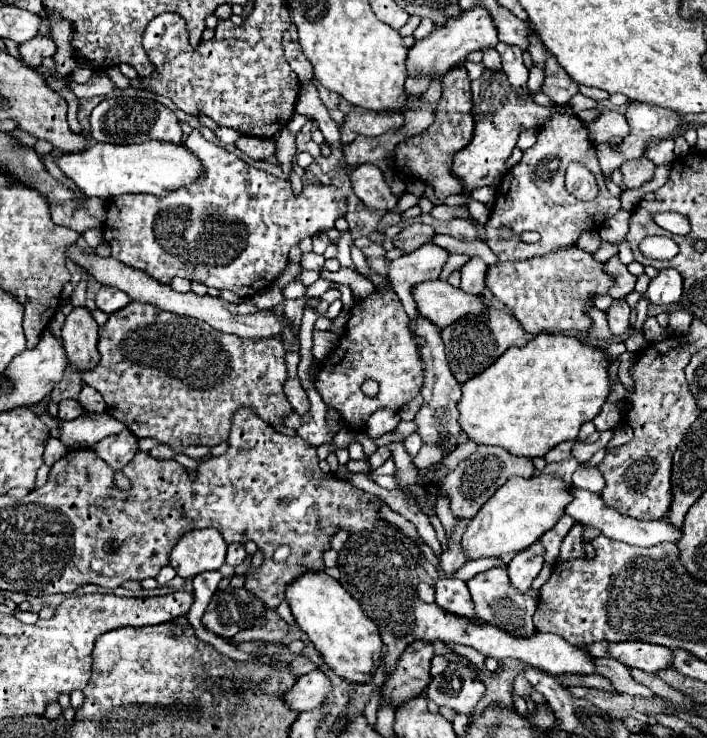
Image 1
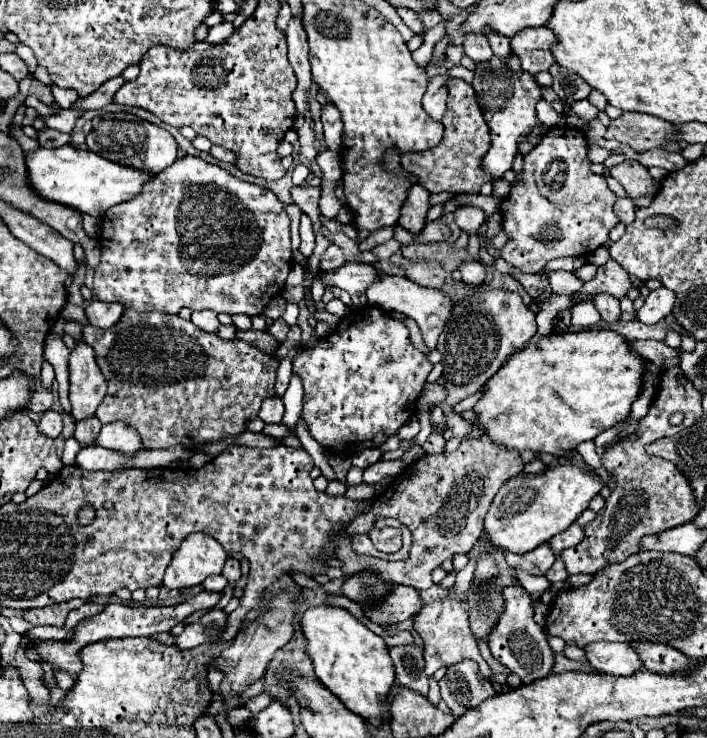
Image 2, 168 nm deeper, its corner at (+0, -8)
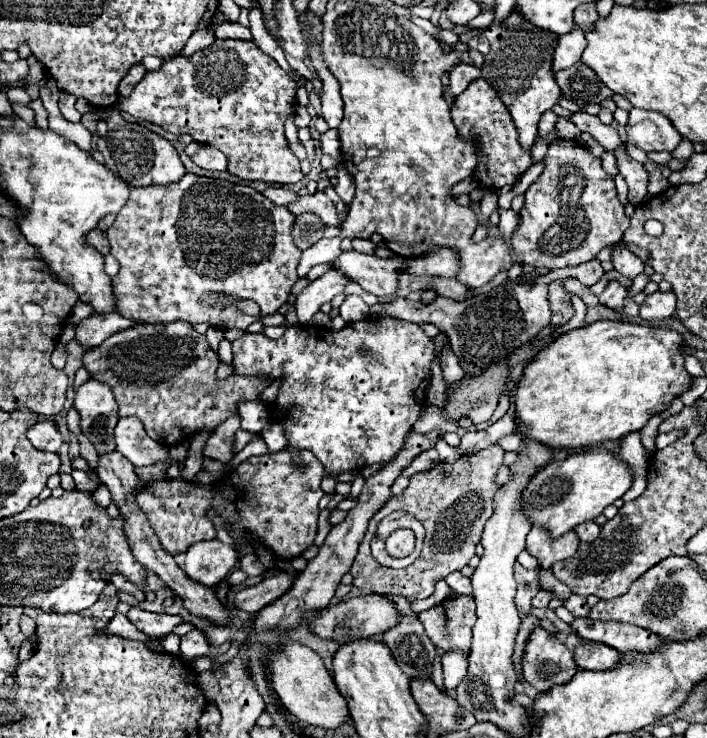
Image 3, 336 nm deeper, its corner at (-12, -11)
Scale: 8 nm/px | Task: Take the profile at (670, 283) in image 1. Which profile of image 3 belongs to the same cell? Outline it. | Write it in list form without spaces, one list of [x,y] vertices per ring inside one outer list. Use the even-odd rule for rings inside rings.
[[[654,292],[648,294],[644,304],[640,306],[642,320],[664,320],[676,312],[676,296],[674,292]]]

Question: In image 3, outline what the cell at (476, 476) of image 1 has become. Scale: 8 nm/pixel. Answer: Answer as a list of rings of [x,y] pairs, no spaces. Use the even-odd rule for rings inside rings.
[[[490,446],[476,454],[464,454],[454,464],[438,464],[432,470],[418,472],[410,478],[408,488],[400,496],[392,496],[386,506],[372,516],[370,526],[360,542],[358,556],[350,568],[350,574],[354,576],[354,586],[364,588],[374,594],[396,594],[410,600],[416,598],[428,598],[434,590],[434,584],[438,580],[444,580],[450,572],[462,570],[474,556],[474,548],[480,542],[482,530],[486,520],[492,516],[492,496],[500,488],[494,484],[494,474],[498,472],[504,458],[504,450],[500,446]],[[394,510],[404,510],[412,516],[416,516],[424,528],[426,538],[422,546],[420,558],[412,562],[412,566],[406,566],[402,570],[392,570],[386,566],[380,566],[372,552],[370,552],[370,540],[374,536],[374,530],[378,526],[378,520],[388,516]]]

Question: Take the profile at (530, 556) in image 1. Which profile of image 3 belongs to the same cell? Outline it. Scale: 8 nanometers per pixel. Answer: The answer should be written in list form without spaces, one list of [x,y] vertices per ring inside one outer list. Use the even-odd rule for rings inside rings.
[[[532,526],[530,534],[526,536],[526,550],[538,560],[538,564],[542,568],[552,568],[554,562],[566,560],[570,556],[574,556],[580,540],[576,530],[570,530],[568,534],[560,536],[560,538],[550,538],[550,532],[542,526]]]

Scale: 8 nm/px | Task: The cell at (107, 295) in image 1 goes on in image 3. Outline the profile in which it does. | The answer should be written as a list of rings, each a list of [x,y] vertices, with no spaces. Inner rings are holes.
[[[92,314],[90,318],[84,318],[78,326],[76,326],[76,342],[84,346],[84,350],[96,348],[98,344],[102,344],[108,336],[126,330],[130,326],[134,326],[134,320],[128,320],[120,314]]]

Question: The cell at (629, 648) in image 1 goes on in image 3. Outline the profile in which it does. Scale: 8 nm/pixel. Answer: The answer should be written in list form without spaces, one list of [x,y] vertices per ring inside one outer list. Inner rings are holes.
[[[582,640],[574,650],[574,662],[582,670],[608,670],[620,662],[620,652],[598,642]]]

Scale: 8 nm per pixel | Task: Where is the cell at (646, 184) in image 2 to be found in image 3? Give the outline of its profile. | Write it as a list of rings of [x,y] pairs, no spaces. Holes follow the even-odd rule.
[[[620,146],[614,152],[614,156],[616,156],[616,168],[628,184],[628,202],[632,206],[642,204],[644,196],[646,196],[646,182],[648,182],[648,174],[646,174],[644,166],[640,162],[636,162],[634,158],[630,158],[626,154],[624,146]]]

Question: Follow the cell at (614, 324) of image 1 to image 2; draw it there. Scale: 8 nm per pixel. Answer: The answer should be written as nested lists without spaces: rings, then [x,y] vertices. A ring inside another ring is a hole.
[[[594,295],[594,305],[596,305],[596,309],[600,311],[600,315],[606,323],[620,321],[622,311],[620,311],[620,301],[616,297],[612,297],[612,295]]]

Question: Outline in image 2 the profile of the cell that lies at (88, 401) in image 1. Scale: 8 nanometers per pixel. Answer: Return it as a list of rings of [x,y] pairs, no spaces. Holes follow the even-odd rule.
[[[94,415],[92,417],[86,417],[82,421],[76,421],[76,431],[74,431],[74,439],[82,445],[82,447],[88,447],[88,445],[94,445],[94,437],[96,433],[100,431],[100,419],[96,419]]]

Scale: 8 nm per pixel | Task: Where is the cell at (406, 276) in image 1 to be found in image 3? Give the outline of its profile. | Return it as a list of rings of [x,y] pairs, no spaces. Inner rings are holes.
[[[328,270],[318,280],[310,282],[300,294],[296,294],[294,308],[298,312],[300,324],[312,324],[312,316],[320,310],[324,302],[330,302],[336,294],[344,292],[348,278],[340,276],[336,270]]]

